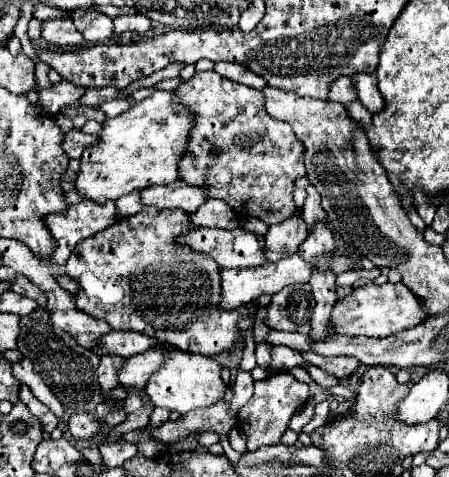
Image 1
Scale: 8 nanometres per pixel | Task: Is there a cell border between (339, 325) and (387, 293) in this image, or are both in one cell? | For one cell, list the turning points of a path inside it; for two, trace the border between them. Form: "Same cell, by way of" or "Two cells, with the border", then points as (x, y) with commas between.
Same cell, by way of (363, 310), (387, 294)

